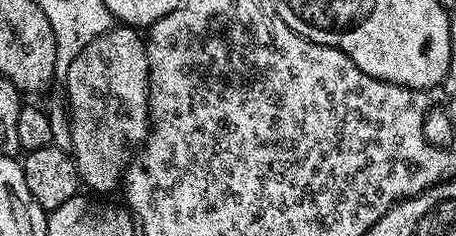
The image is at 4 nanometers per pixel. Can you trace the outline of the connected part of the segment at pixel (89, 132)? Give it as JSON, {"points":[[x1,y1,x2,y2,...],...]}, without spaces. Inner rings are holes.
{"points":[[114,26,106,34,94,38,70,62,66,77,68,83,68,129,72,131,70,155,76,163,80,183,89,193,112,192,121,187,124,171,134,159,134,150,147,140,148,122,148,45,135,28]]}

